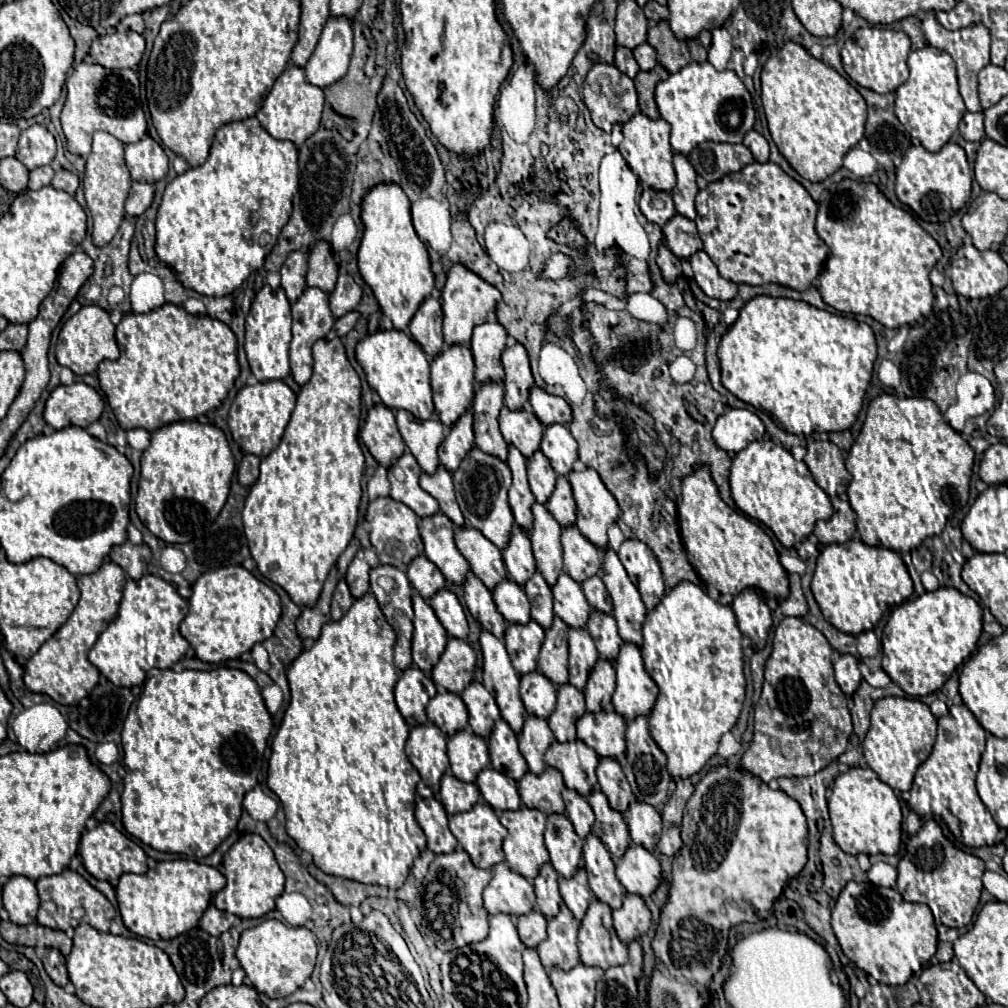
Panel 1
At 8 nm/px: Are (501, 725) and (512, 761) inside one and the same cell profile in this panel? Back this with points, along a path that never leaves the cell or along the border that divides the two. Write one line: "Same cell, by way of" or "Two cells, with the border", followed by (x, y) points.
Same cell, by way of (503, 745)

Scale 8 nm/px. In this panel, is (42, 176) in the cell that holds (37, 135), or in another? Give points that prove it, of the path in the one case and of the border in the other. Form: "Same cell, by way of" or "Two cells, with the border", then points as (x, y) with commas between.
Two cells, with the border (29, 172), (32, 172), (34, 169), (37, 169), (38, 167), (54, 165)

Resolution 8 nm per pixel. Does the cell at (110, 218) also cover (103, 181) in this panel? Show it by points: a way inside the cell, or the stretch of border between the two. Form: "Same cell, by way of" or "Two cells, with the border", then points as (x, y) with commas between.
Same cell, by way of (105, 200)

